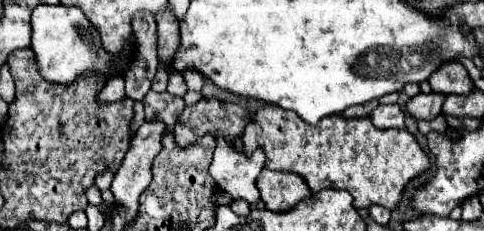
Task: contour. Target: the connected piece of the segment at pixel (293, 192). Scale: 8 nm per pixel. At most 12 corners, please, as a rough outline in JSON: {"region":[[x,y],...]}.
{"region":[[264,168],[256,184],[264,206],[286,212],[312,194],[294,172]]}

